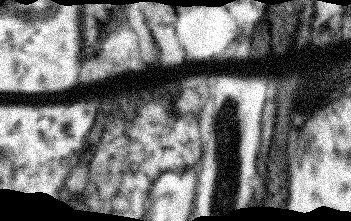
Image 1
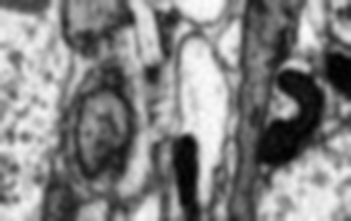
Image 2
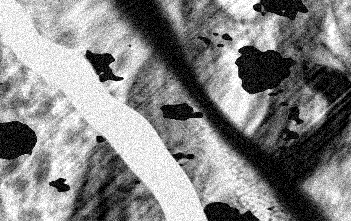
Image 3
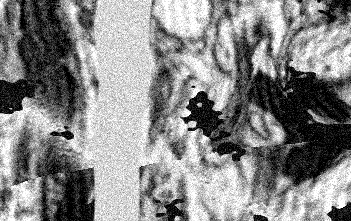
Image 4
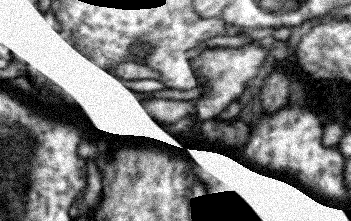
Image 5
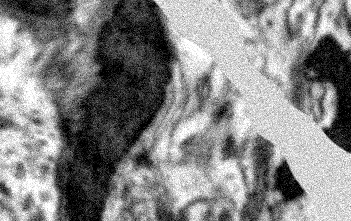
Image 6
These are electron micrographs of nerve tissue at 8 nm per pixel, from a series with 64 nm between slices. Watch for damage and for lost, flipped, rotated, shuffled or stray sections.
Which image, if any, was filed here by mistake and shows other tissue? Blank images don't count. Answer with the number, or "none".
5

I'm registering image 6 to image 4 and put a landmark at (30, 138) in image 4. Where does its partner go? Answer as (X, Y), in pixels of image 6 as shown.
(75, 115)

